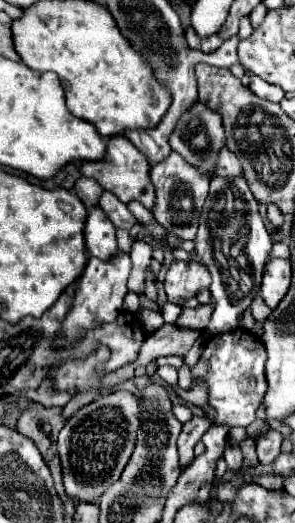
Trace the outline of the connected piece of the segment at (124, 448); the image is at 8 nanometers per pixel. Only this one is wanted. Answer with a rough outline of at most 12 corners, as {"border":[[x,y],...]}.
{"border":[[98,396],[58,436],[66,494],[98,500],[134,450],[138,400]]}

